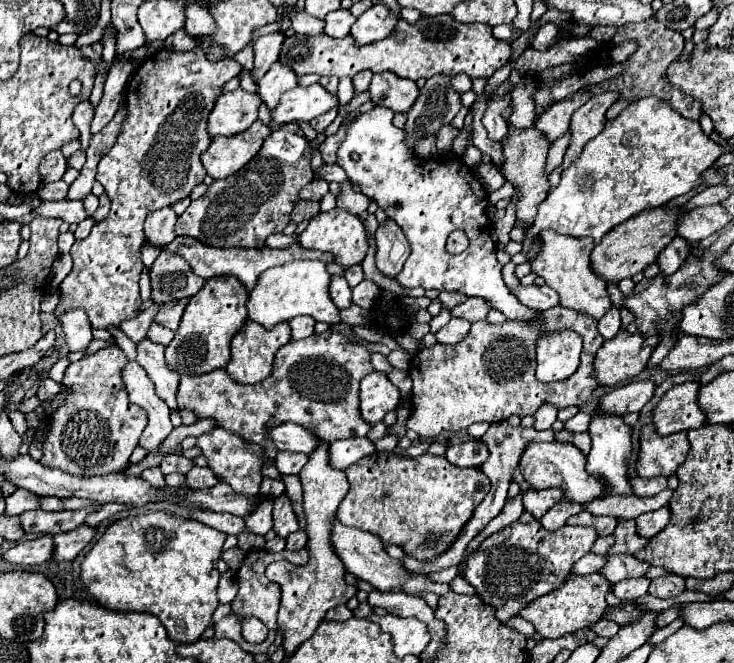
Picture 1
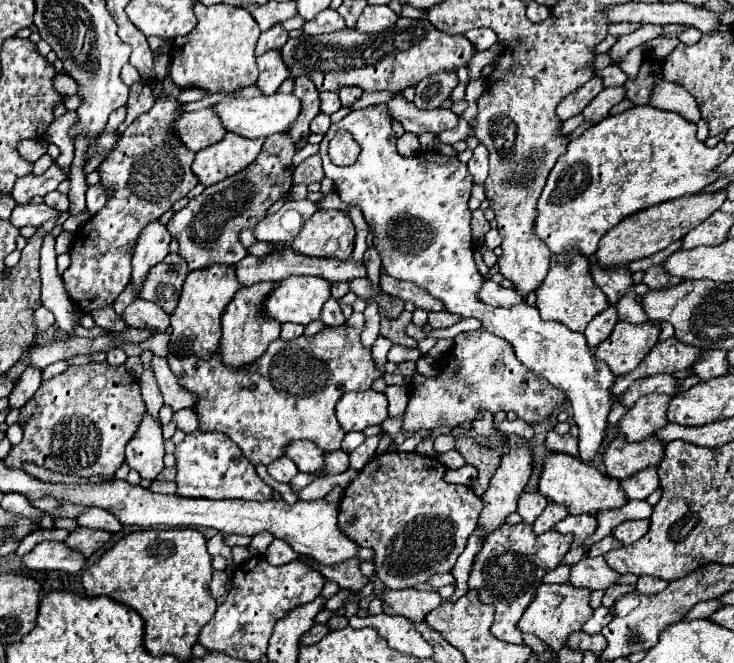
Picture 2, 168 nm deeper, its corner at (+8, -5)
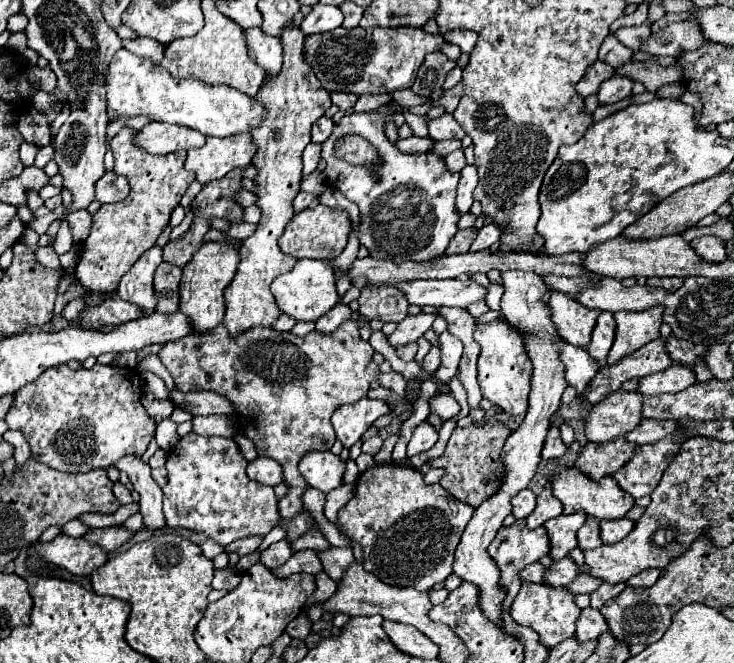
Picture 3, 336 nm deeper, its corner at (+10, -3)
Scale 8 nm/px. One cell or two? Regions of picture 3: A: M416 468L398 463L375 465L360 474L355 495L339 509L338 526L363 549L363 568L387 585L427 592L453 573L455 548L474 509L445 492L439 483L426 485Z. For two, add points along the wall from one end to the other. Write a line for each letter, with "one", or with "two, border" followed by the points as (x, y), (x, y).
A: one

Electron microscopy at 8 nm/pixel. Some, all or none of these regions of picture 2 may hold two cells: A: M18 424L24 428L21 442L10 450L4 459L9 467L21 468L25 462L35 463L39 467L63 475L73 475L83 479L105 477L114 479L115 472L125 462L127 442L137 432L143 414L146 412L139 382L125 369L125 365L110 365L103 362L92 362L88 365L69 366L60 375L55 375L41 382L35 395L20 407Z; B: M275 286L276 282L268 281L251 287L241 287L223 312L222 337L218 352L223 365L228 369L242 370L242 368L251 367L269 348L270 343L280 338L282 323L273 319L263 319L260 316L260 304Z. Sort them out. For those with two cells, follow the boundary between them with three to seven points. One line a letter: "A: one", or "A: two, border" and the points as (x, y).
A: one
B: one

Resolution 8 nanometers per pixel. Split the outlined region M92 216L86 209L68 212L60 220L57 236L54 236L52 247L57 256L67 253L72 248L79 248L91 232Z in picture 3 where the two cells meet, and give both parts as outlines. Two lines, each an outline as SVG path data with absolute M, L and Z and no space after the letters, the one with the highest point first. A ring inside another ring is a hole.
M86 209L68 212L65 216L69 223L70 231L73 237L73 244L76 248L81 247L87 236L91 232L92 216Z
M64 217L60 220L60 227L57 231L57 236L54 236L52 247L57 253L57 256L67 253L67 251L75 248L73 244L73 237L70 231L69 223Z

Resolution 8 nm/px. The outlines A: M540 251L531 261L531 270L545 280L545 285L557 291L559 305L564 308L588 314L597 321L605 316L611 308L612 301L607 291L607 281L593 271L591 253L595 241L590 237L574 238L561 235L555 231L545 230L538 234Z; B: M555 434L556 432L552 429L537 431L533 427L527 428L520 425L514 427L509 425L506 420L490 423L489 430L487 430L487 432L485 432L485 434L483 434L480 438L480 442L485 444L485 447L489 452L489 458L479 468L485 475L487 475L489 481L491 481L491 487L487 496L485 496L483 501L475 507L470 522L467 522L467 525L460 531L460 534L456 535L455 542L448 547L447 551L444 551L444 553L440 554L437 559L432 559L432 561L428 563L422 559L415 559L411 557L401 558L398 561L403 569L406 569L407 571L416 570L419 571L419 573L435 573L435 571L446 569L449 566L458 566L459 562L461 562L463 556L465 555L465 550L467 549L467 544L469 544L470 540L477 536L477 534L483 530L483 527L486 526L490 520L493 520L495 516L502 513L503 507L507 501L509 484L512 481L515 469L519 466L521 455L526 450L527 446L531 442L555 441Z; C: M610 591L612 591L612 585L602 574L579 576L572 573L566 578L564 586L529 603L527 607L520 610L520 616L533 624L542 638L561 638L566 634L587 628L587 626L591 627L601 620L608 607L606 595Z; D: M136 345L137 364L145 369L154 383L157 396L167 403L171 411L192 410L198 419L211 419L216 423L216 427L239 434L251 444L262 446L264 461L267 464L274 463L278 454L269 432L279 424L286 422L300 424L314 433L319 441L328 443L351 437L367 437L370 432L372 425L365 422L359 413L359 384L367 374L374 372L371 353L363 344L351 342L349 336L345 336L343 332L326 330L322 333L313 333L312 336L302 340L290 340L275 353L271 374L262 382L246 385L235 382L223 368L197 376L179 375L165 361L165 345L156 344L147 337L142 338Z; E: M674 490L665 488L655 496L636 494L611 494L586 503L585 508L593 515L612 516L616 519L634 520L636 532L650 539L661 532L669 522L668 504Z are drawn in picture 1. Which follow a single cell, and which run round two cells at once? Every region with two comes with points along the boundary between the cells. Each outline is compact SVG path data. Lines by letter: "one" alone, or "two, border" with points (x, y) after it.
A: one
B: one
C: one
D: two, border (180, 375), (176, 392), (178, 408)
E: two, border (667, 507), (663, 506), (645, 511), (634, 521)

